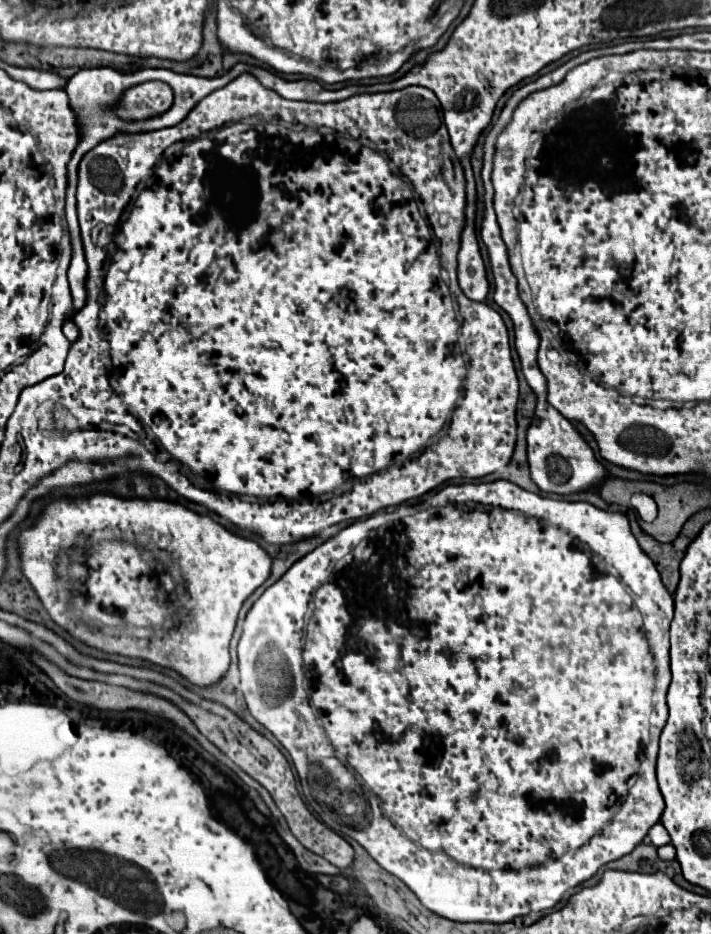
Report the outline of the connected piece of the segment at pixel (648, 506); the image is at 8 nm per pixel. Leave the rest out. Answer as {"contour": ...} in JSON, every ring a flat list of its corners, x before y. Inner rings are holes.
{"contour":[[644,492,634,494,634,510,638,510,640,518,646,520,646,522,652,522,656,518,656,514,658,514,658,506,656,506,654,498,644,494]]}

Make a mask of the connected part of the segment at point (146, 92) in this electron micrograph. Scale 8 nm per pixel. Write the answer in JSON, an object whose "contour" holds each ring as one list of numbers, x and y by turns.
{"contour":[[144,82,128,92,124,92,120,106,116,110,122,118,148,118,152,114,164,112,172,104,172,90,164,82]]}

